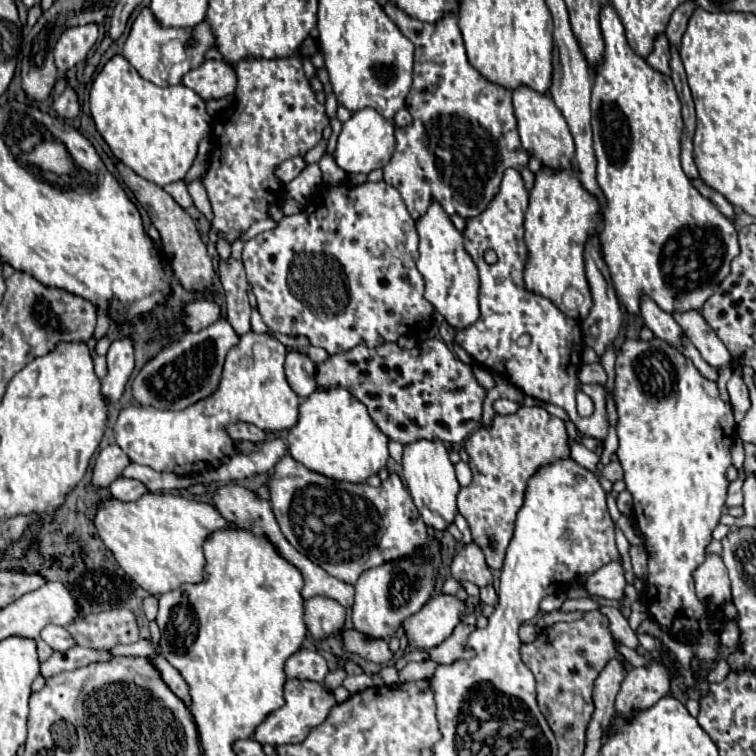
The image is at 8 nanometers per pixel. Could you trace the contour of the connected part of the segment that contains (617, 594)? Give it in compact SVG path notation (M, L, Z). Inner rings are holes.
M609 562L607 566L603 566L595 574L591 574L583 588L589 596L597 596L597 598L605 598L605 600L619 600L623 596L625 584L627 582L625 582L621 564Z

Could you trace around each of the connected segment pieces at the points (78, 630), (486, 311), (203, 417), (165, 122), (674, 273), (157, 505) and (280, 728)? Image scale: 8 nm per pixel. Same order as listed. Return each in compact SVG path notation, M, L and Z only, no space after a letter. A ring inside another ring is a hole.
M115 608L99 614L87 614L67 626L79 646L85 648L115 648L139 640L135 614L127 608Z
M507 170L501 182L501 190L495 196L495 202L487 206L479 218L469 218L465 236L465 250L479 268L481 290L479 290L479 308L481 316L475 326L455 334L455 342L465 348L477 364L485 366L489 372L507 378L523 394L549 402L567 410L571 422L577 426L579 434L603 442L607 438L607 414L605 414L605 388L601 384L581 384L581 390L593 400L595 412L587 418L579 416L575 404L575 392L579 388L577 372L581 366L583 334L579 322L567 318L553 302L543 296L525 290L523 284L523 264L527 258L527 248L523 242L523 216L529 206L529 194L523 188L521 174L517 170ZM485 250L495 250L499 260L489 266L483 260ZM529 334L529 346L517 346L517 340Z
M255 332L245 334L239 340L239 344L229 350L229 354L225 358L221 382L219 382L217 390L213 394L209 394L207 398L203 398L179 412L159 410L153 406L123 408L115 422L115 428L113 428L117 446L129 456L131 462L149 466L155 472L173 472L173 474L187 476L187 474L205 472L213 466L219 468L219 466L227 464L231 460L231 456L239 454L237 440L233 440L227 434L229 424L247 422L257 428L263 428L265 432L279 432L279 430L289 430L299 420L299 398L289 388L289 384L285 380L285 372L283 372L285 356L287 356L287 348L281 342L277 342L275 338L271 338L269 334L255 334ZM257 344L261 344L261 356L259 356L259 352L253 352Z
M113 56L99 76L95 78L91 86L91 116L95 120L95 126L107 146L111 148L113 156L129 166L135 174L141 178L157 184L157 186L167 186L177 180L183 180L189 168L193 166L193 160L197 156L197 146L201 138L205 138L211 132L211 116L205 110L203 98L195 94L187 86L155 86L147 80L143 80L137 70L123 58L123 56Z
M613 6L601 10L601 32L605 40L605 60L595 72L591 124L597 156L597 182L607 198L607 208L603 212L605 226L599 240L617 298L621 306L635 316L639 316L643 296L649 296L669 314L701 310L719 290L719 284L729 274L731 260L739 254L737 230L729 218L719 214L719 210L691 186L691 180L681 168L683 118L681 102L671 78L651 70L651 66L631 50Z
M147 492L137 502L107 500L101 504L95 516L95 528L119 566L143 590L161 596L183 584L203 582L203 544L215 530L229 528L229 522L211 504L175 494Z
M287 680L285 684L285 706L275 710L273 714L267 716L267 722L263 722L253 738L261 744L271 744L271 746L281 746L281 744L291 744L291 742L303 742L307 738L309 730L313 726L319 726L327 720L331 708L337 706L335 696L325 690L319 682L299 682L299 680Z

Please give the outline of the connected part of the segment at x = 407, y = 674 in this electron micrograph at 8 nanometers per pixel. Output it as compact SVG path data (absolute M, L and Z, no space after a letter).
M409 662L401 672L399 672L399 680L401 682L409 682L409 680L423 680L427 676L431 676L437 668L437 662Z

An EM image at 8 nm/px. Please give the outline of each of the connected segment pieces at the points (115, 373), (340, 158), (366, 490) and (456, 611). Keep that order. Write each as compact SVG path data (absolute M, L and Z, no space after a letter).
M115 340L107 352L107 376L101 380L101 394L107 404L117 402L123 396L133 366L131 340Z
M363 108L359 112L353 112L353 116L343 124L335 148L335 162L347 174L369 174L375 168L383 168L391 160L393 148L395 148L393 122L385 120L371 108Z
M285 454L273 466L267 486L273 514L289 544L325 572L351 586L365 570L385 562L413 558L429 546L427 526L419 518L413 498L397 474L391 474L379 488L335 482Z
M453 594L433 596L417 614L403 622L409 644L421 650L439 646L453 634L465 610L467 604Z

